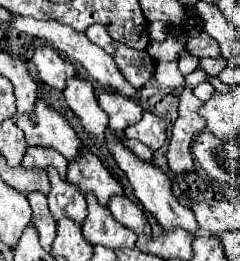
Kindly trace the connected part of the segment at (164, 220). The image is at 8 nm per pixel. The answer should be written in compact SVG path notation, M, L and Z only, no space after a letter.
M109 130L105 132L105 136L107 136L107 140L109 140L107 148L109 148L111 154L115 156L119 168L127 174L127 178L129 178L129 182L131 182L131 186L133 186L133 192L135 192L135 196L137 196L137 200L143 204L145 210L149 210L149 212L153 214L153 218L155 218L157 224L163 228L163 232L173 232L175 228L183 228L185 232L191 232L191 236L197 236L197 234L199 234L199 224L197 224L197 220L195 220L195 214L193 214L191 208L181 206L181 204L177 202L177 198L171 194L171 180L169 180L159 168L155 168L151 162L139 160L133 152L129 152L129 150L121 144L121 140L117 140L117 138L111 136Z

